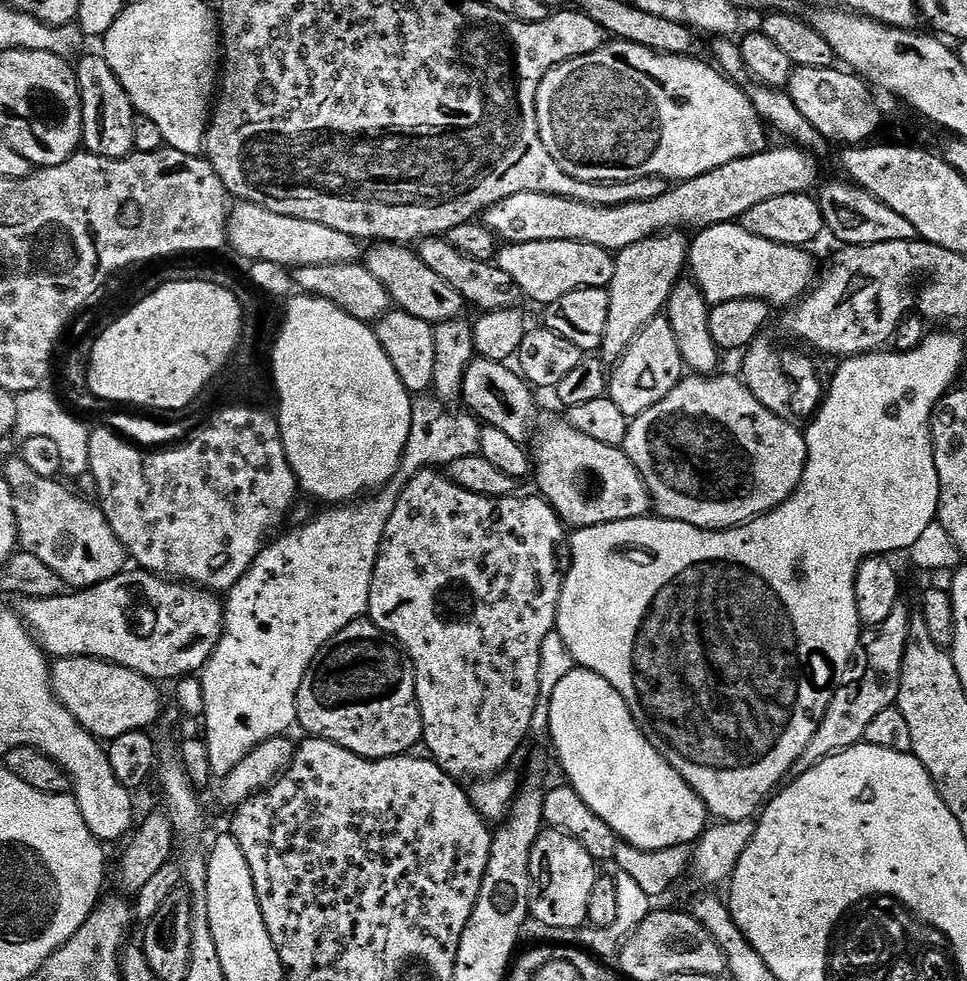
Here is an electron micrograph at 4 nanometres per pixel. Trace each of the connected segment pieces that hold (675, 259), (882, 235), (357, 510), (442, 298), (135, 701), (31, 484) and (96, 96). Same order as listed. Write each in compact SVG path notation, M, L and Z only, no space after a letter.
M673 230L658 236L651 236L634 246L626 246L615 253L614 278L608 283L610 315L606 318L606 334L602 338L599 355L605 361L615 362L626 354L630 342L655 316L667 309L668 299L674 286L685 275L688 263L690 240L683 231Z
M843 182L844 184L828 184L824 193L819 193L820 209L824 215L825 229L833 232L844 246L853 248L865 248L871 244L882 242L906 242L917 239L914 225L902 218L902 214L894 214L890 206L878 202L865 188L859 188L857 184Z
M420 398L413 403L410 438L398 470L388 484L367 498L329 507L309 524L285 536L277 535L264 545L243 578L228 589L223 601L223 632L212 656L204 663L200 676L204 691L202 737L208 744L213 777L222 778L230 774L230 770L234 770L234 766L238 766L238 762L242 762L242 758L246 758L246 754L263 740L283 736L291 724L297 723L298 690L302 686L302 678L306 678L310 662L314 662L318 650L326 646L338 630L346 630L350 622L368 616L370 586L374 582L374 566L378 562L380 547L384 544L386 522L390 522L390 514L394 514L394 506L398 506L398 498L409 482L427 468L440 470L450 462L458 462L458 458L480 455L480 421L467 410L452 412L456 410L435 398L424 399L428 398Z
M376 242L369 248L372 249L369 252L367 249L362 263L370 270L370 274L374 274L374 278L378 278L378 282L382 282L382 286L386 286L393 305L399 311L414 314L414 318L422 318L422 322L433 326L459 320L465 315L466 301L460 297L458 290L454 290L454 286L450 286L450 282L443 280L439 274L434 274L434 270L430 270L426 262L422 262L419 251L387 242Z
M69 656L60 658L51 665L52 688L56 697L74 714L74 718L91 736L101 742L118 738L118 734L130 734L151 729L152 723L160 716L160 692L157 681L147 680L142 674L124 668L121 664L112 664L109 660L95 660L93 656Z
M13 458L5 468L2 468L2 475L6 478L14 498L14 514L20 531L19 547L23 551L31 552L33 556L37 556L46 566L50 566L50 570L54 570L54 574L58 574L58 578L69 589L92 588L94 585L106 582L125 571L124 546L114 534L102 509L91 499L85 498L75 491L72 493L66 485L60 484L59 479L51 480L34 474L34 470L30 470L30 466L26 466L26 462L19 458Z
M103 55L84 56L75 65L80 97L82 98L82 141L87 151L102 158L122 158L134 151L134 122L138 115L122 82L110 70Z

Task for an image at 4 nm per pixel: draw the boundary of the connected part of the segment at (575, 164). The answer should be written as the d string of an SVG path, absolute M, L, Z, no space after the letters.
M613 39L590 54L568 60L565 64L552 68L546 74L546 78L542 78L536 99L538 130L542 134L542 142L546 142L546 150L550 150L550 158L554 158L554 162L558 162L558 166L562 166L562 170L566 170L570 178L578 178L582 182L612 184L615 180L637 180L651 176L661 176L665 182L679 182L693 180L702 174L710 174L710 170L718 170L718 166L726 166L726 162L734 162L738 158L746 158L766 151L770 147L767 132L769 129L757 114L747 91L728 79L711 63L703 64L702 61L703 59L691 56L663 56L660 52L650 50L646 46Z

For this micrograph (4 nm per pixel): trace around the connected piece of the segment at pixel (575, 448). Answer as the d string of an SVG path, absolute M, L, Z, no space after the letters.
M567 422L561 424L548 424L539 433L536 444L536 456L534 452L534 476L536 472L536 484L539 495L543 496L553 510L559 514L569 529L589 528L590 526L602 526L610 522L626 522L634 518L642 518L653 511L652 495L642 478L642 474L630 462L630 458L624 453L623 447L607 445L582 434L581 430Z

